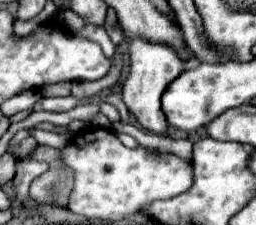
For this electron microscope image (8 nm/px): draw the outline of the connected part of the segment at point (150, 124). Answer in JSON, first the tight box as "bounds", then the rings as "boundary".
{"bounds":[123,40,185,134],"boundary":[[[133,40],[129,44],[131,52],[131,72],[129,80],[123,84],[123,102],[127,104],[129,112],[137,118],[139,126],[153,132],[153,134],[165,134],[169,130],[169,122],[161,110],[161,94],[173,82],[183,70],[185,62],[169,48],[163,44],[149,44],[143,40]]]}

